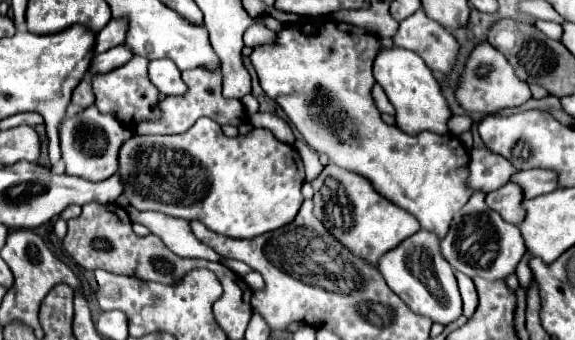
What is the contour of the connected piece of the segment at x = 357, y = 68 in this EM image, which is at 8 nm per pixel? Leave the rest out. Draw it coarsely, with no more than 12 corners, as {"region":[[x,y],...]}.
{"region":[[313,20],[253,50],[315,152],[445,238],[473,194],[455,134],[369,98],[377,36]]}

